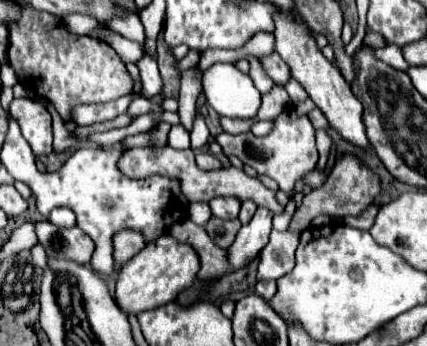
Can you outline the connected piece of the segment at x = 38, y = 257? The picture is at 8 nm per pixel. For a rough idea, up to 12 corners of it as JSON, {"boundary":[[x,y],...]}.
{"boundary":[[40,243],[30,252],[33,265],[47,268],[47,255]]}

